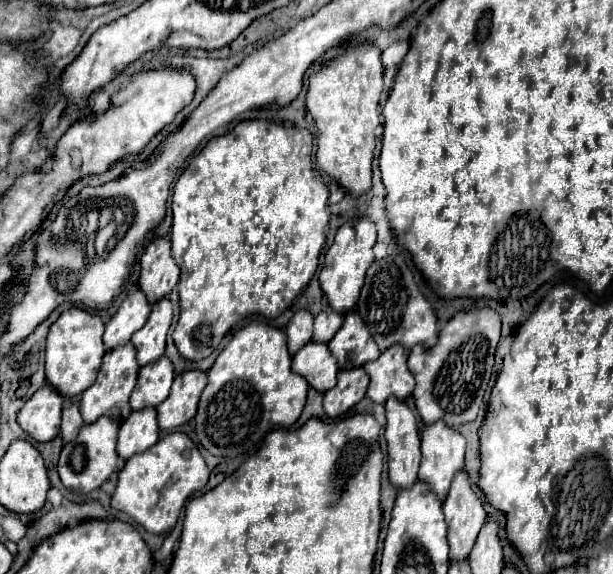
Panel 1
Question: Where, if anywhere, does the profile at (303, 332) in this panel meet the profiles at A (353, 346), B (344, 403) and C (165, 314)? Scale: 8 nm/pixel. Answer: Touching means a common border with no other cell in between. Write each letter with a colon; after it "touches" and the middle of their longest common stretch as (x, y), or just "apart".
A: apart
B: apart
C: apart

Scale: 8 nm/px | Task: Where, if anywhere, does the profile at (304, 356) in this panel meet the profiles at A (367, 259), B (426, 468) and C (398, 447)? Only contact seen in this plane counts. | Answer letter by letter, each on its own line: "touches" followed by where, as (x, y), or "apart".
A: apart
B: apart
C: apart

